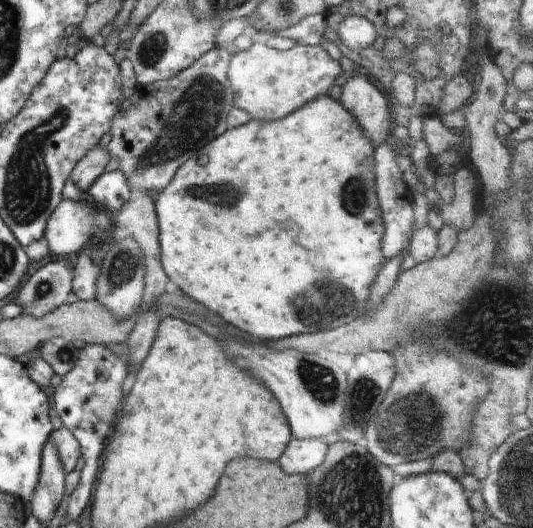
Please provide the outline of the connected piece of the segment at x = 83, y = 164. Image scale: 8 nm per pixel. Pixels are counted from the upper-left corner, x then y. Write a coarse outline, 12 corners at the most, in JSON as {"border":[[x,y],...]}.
{"border":[[98,145],[78,161],[69,178],[85,195],[104,173],[107,151]]}

